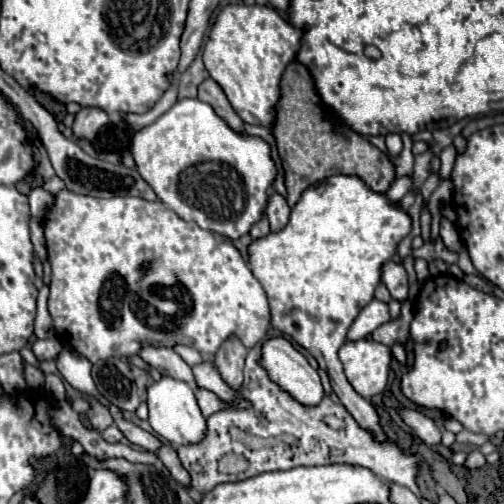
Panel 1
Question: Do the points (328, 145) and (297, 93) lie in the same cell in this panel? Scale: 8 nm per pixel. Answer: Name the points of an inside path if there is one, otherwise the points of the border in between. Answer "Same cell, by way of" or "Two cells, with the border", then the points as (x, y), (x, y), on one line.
Same cell, by way of (314, 134)

